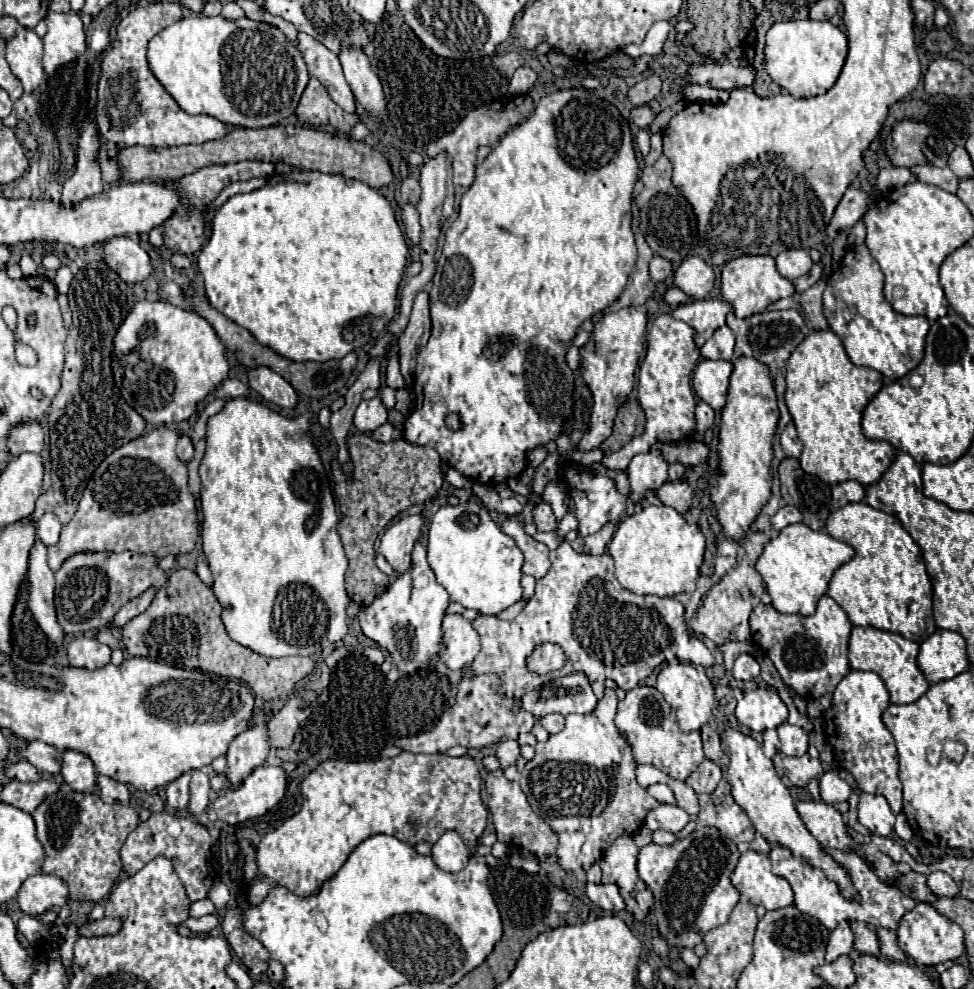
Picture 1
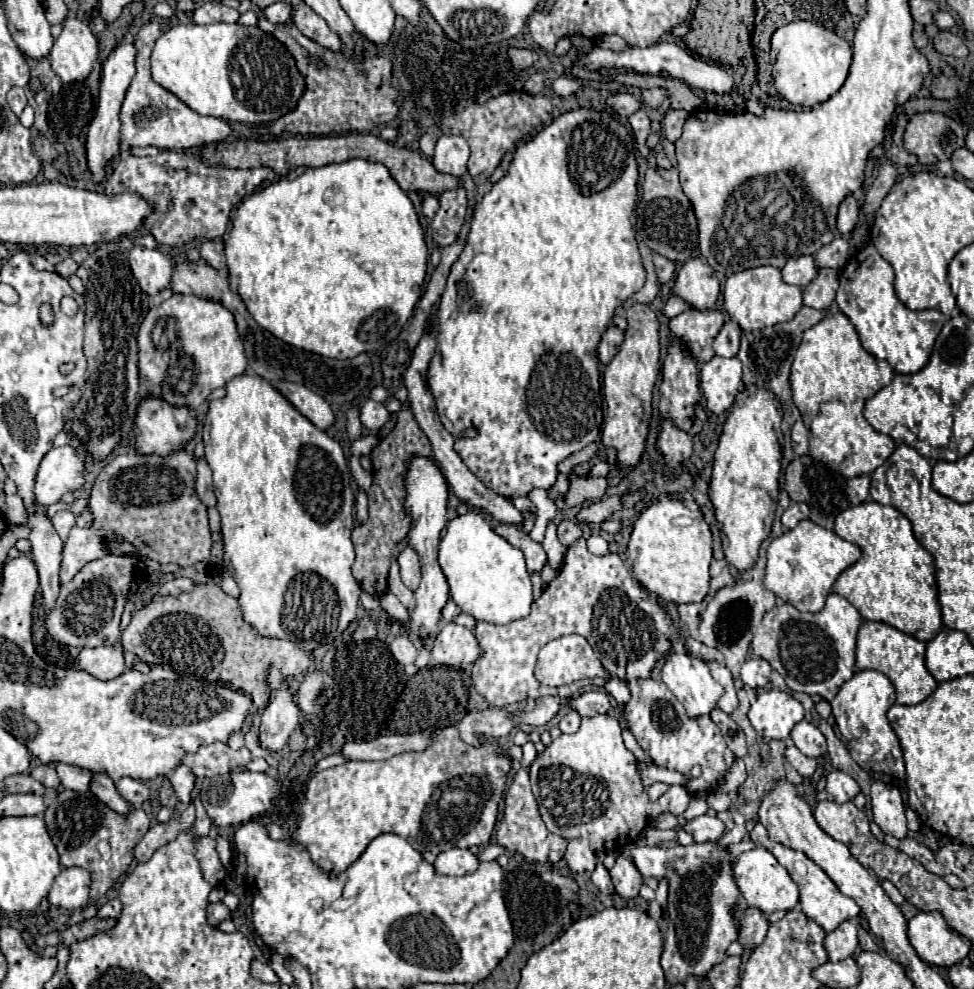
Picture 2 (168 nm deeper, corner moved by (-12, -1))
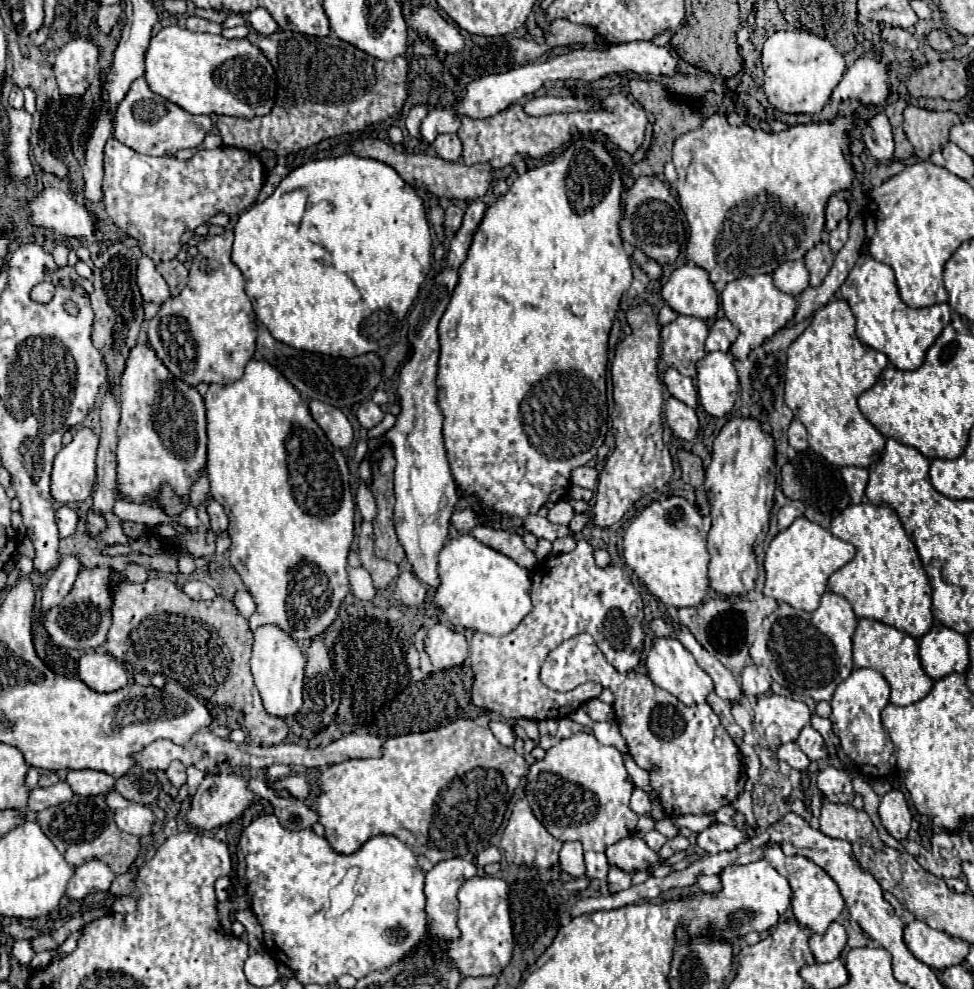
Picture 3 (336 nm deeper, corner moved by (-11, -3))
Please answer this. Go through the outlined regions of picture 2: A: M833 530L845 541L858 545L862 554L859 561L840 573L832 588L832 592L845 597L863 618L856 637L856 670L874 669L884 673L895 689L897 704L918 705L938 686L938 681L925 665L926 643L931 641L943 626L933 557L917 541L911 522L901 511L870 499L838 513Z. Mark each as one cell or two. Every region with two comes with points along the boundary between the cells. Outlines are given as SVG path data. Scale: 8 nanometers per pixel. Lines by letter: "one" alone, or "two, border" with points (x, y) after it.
A: two, border (863, 620), (886, 622), (904, 632), (912, 634), (925, 643)

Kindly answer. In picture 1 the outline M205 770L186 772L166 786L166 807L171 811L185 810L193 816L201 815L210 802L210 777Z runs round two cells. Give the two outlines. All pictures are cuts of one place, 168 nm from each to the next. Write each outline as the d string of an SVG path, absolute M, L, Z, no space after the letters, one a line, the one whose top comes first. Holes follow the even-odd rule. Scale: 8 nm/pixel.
M202 769L191 772L190 803L188 811L192 813L193 816L201 815L201 813L206 810L212 798L210 791L211 774L203 774L206 772L207 771Z
M191 772L179 776L166 786L166 807L171 811L185 810L190 803Z

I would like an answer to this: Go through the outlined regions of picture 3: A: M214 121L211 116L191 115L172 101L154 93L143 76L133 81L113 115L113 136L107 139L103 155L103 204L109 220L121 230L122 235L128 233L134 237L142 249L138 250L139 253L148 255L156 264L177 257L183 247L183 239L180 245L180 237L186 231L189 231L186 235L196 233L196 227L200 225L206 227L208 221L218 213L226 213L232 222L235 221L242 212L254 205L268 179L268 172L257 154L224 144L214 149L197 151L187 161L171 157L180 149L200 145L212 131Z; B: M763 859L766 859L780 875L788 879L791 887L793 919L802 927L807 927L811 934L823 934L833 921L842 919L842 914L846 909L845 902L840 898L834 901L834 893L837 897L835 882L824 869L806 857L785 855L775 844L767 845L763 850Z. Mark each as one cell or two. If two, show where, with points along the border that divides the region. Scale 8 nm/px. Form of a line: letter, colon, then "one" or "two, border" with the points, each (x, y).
A: two, border (112, 136), (141, 154), (170, 156)
B: one

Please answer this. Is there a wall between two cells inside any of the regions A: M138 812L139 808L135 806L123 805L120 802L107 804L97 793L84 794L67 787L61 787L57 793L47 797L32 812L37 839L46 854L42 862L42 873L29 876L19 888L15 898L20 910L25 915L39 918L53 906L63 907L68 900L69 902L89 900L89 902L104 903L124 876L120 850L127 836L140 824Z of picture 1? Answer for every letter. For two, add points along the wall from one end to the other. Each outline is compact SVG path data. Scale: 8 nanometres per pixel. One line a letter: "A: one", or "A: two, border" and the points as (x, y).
A: two, border (42, 873), (56, 875), (64, 882), (67, 889), (67, 900)

